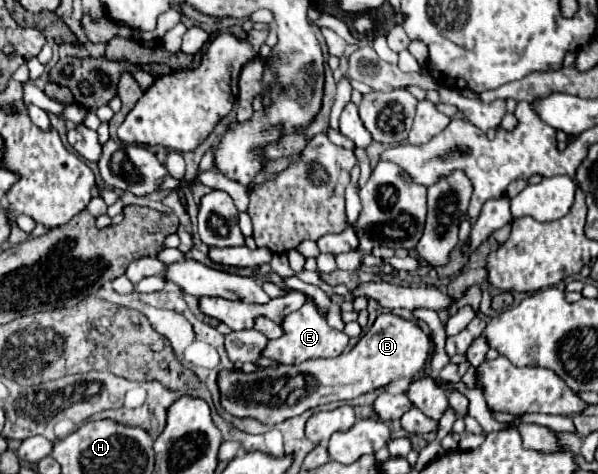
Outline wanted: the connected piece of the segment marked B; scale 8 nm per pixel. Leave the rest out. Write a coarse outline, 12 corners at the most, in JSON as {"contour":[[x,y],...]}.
{"contour":[[381,314],[347,354],[221,372],[221,406],[277,424],[425,370],[431,340]]}

